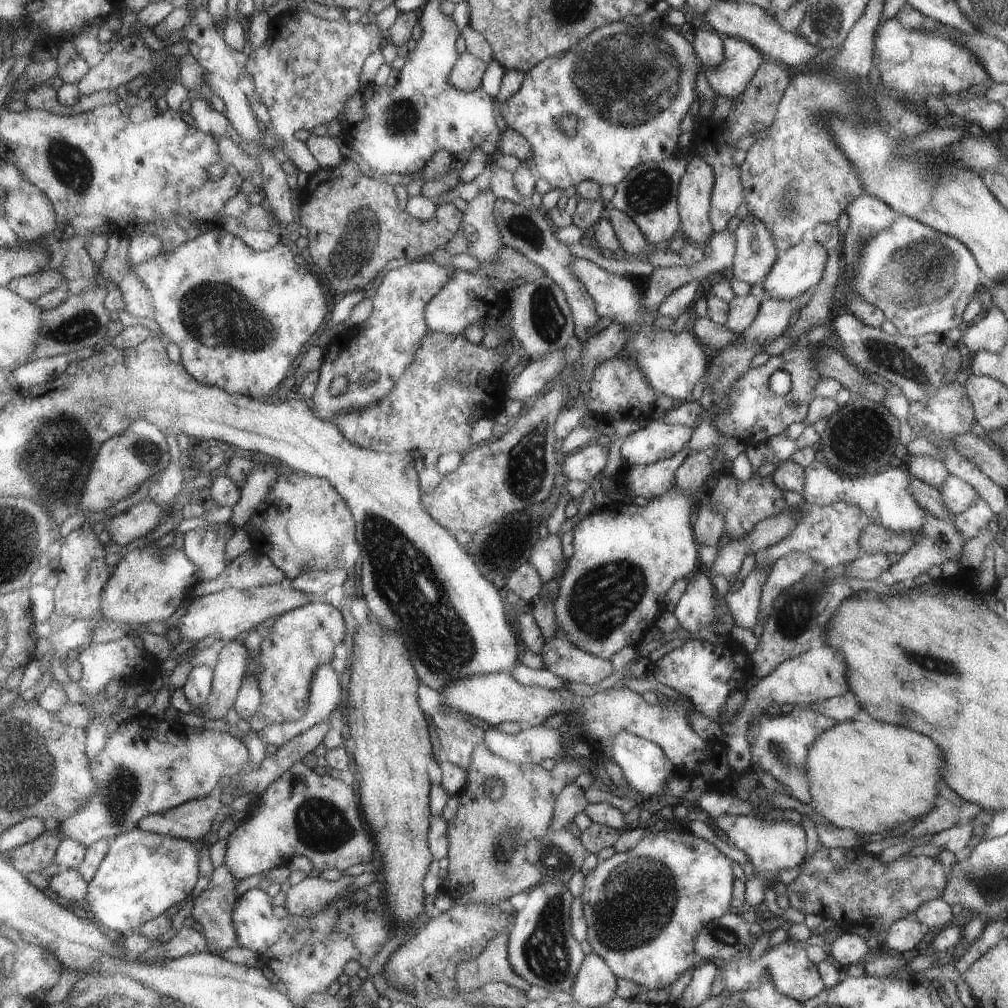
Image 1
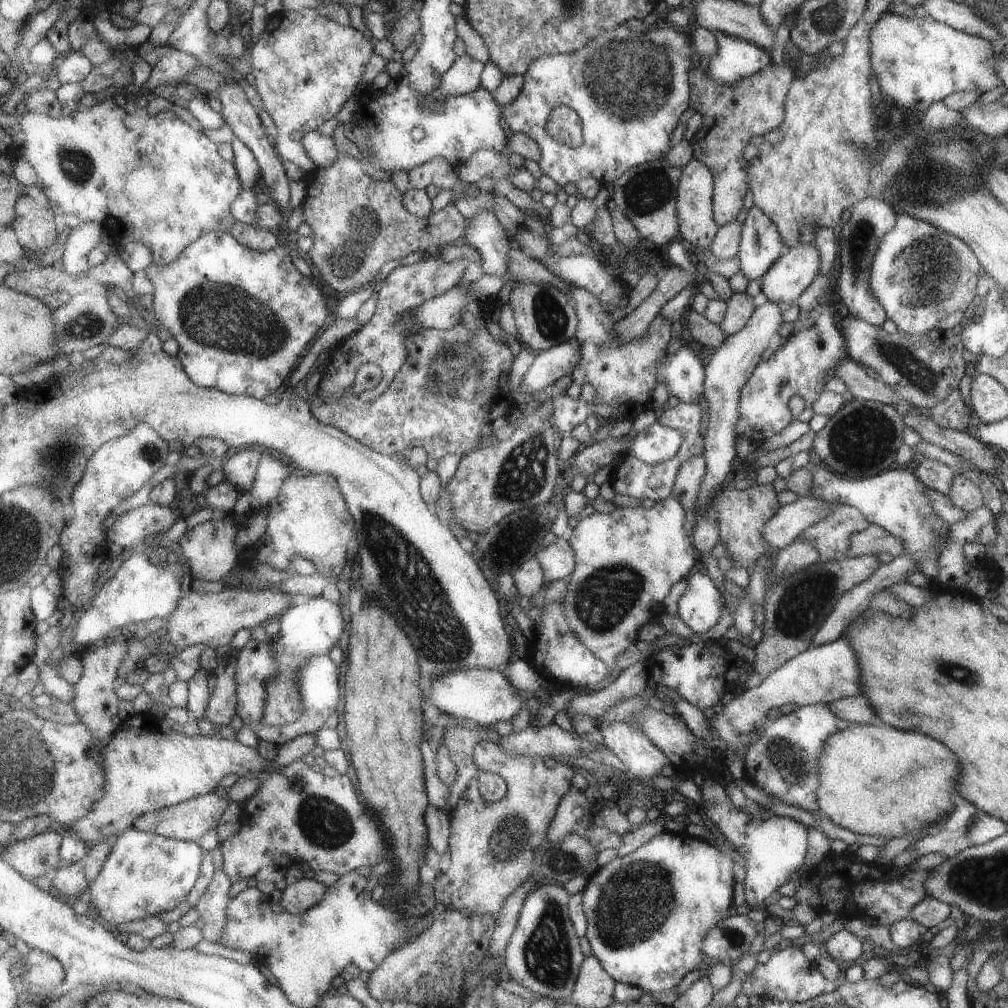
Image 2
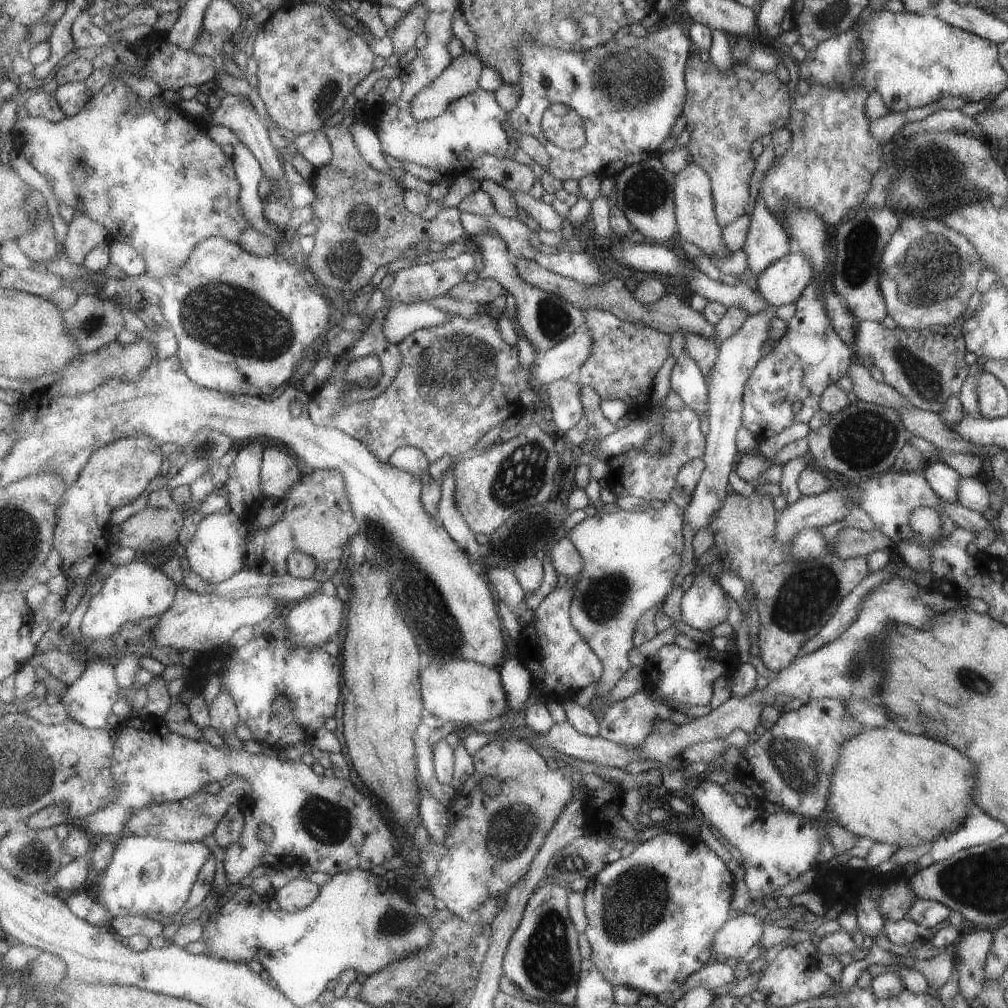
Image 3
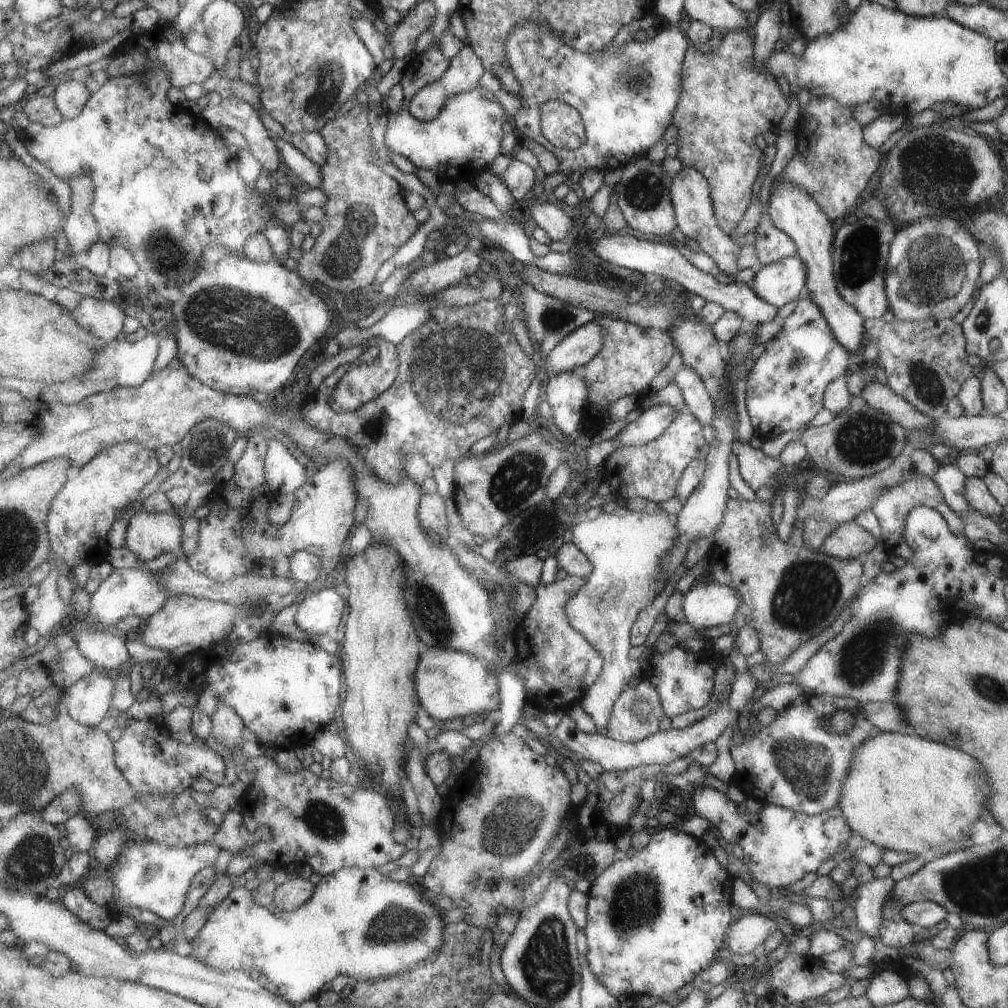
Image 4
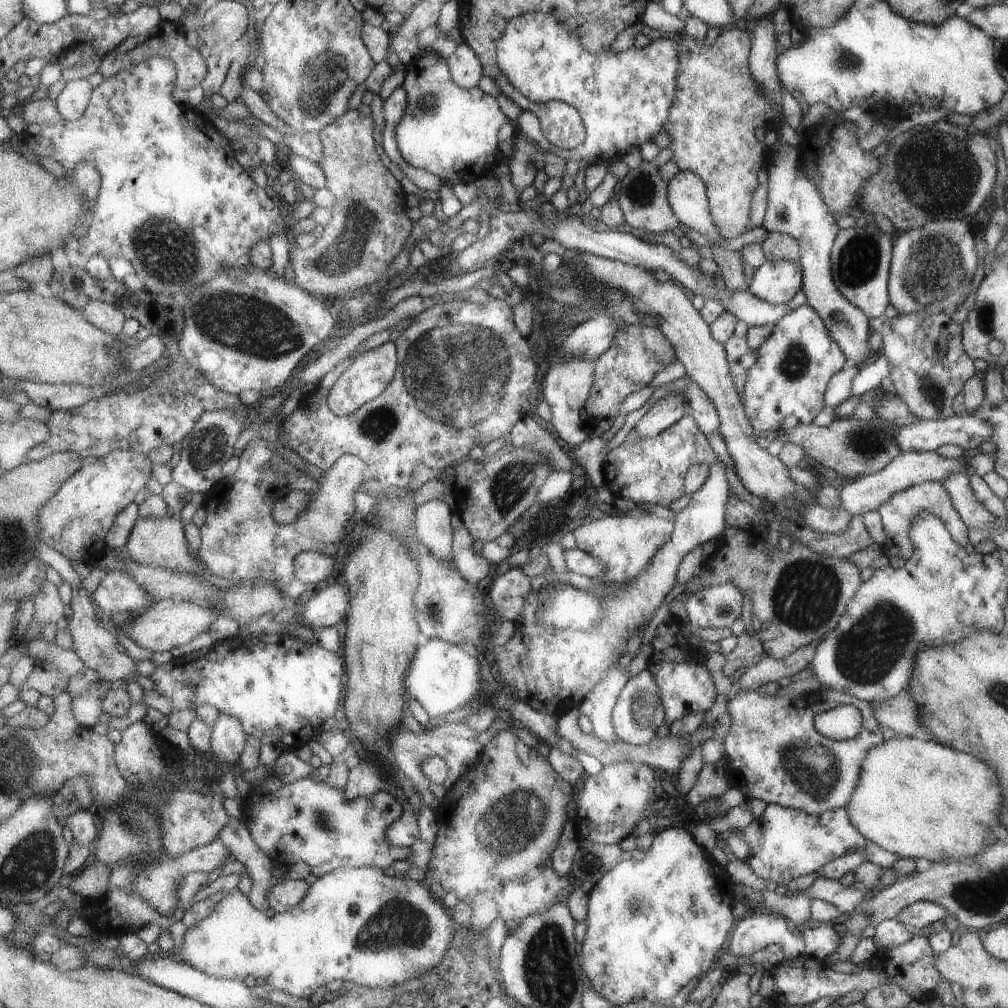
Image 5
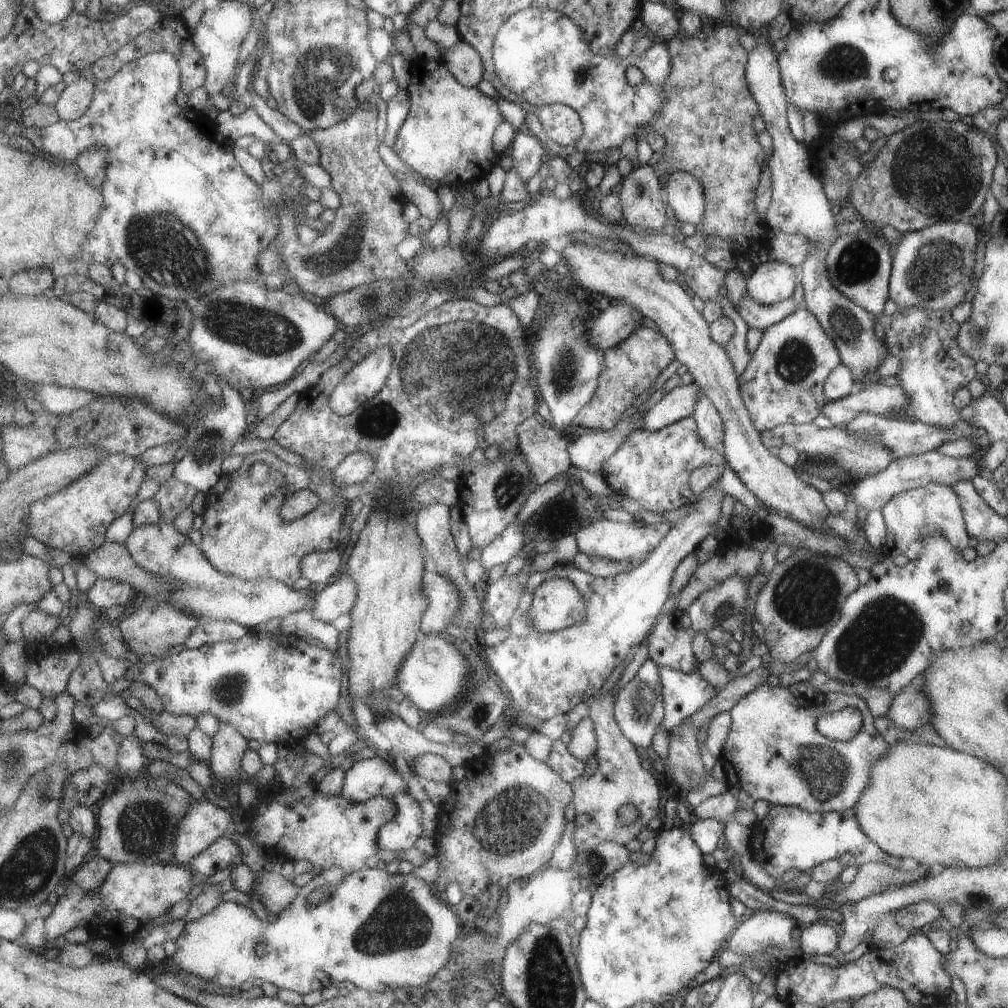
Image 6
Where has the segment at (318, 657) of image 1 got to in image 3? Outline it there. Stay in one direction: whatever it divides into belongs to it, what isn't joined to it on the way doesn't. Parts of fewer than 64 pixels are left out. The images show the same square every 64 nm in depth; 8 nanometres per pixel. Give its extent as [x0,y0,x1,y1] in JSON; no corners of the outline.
[287,592,345,648]

